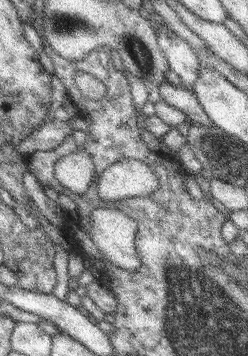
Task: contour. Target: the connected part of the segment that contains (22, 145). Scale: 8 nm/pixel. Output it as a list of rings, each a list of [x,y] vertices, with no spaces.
[[[51,119],[45,125],[41,124],[29,136],[25,136],[17,146],[16,154],[21,157],[30,155],[33,151],[49,151],[55,149],[65,137],[69,136],[72,131],[71,124],[67,125],[66,121]]]

